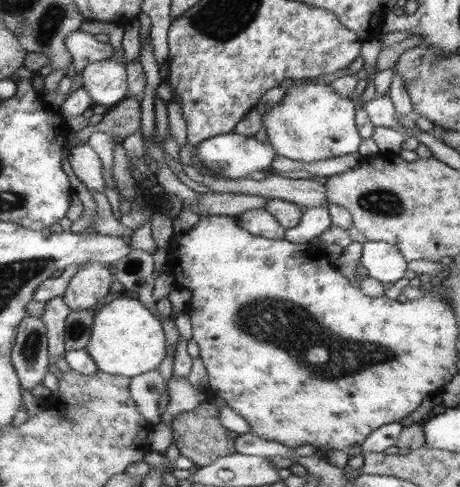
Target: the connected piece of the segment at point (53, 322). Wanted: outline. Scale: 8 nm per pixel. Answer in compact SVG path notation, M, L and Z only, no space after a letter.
M57 296L45 302L43 319L47 328L47 341L49 356L61 356L65 354L64 328L65 319L70 313L70 308L63 302L63 296Z

